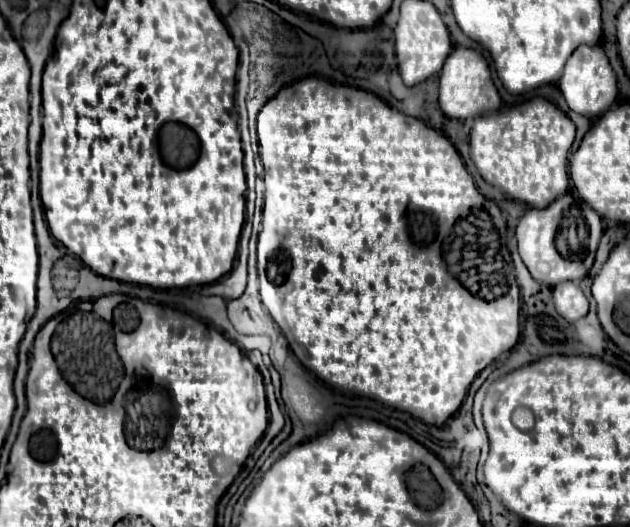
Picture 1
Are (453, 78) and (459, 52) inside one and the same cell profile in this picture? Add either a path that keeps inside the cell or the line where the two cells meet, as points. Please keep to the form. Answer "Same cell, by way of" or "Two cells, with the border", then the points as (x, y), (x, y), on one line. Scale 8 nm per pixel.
Same cell, by way of (453, 65)

